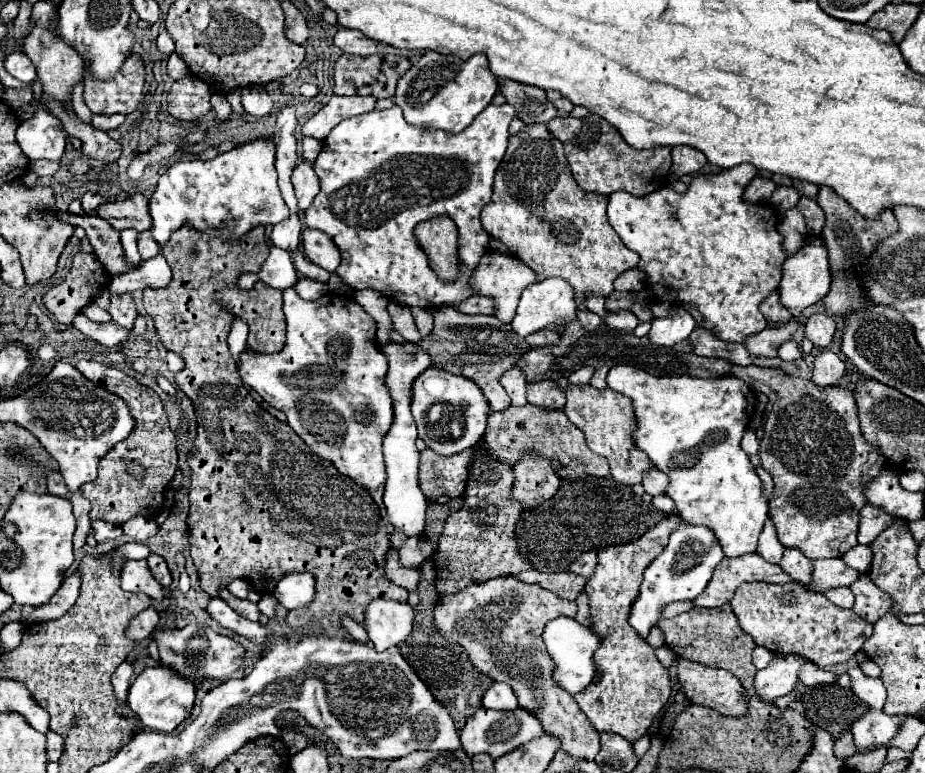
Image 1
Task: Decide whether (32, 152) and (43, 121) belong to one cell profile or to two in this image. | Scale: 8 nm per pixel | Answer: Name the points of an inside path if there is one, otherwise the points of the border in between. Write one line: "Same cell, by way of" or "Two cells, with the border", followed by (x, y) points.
Same cell, by way of (38, 136)

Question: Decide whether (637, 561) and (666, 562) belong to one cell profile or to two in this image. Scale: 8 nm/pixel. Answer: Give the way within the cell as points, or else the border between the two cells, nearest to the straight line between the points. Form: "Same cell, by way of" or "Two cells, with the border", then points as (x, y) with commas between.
Two cells, with the border (635, 601), (644, 581), (646, 568), (648, 568), (656, 556), (662, 553), (662, 550), (667, 546), (670, 534), (678, 525)

